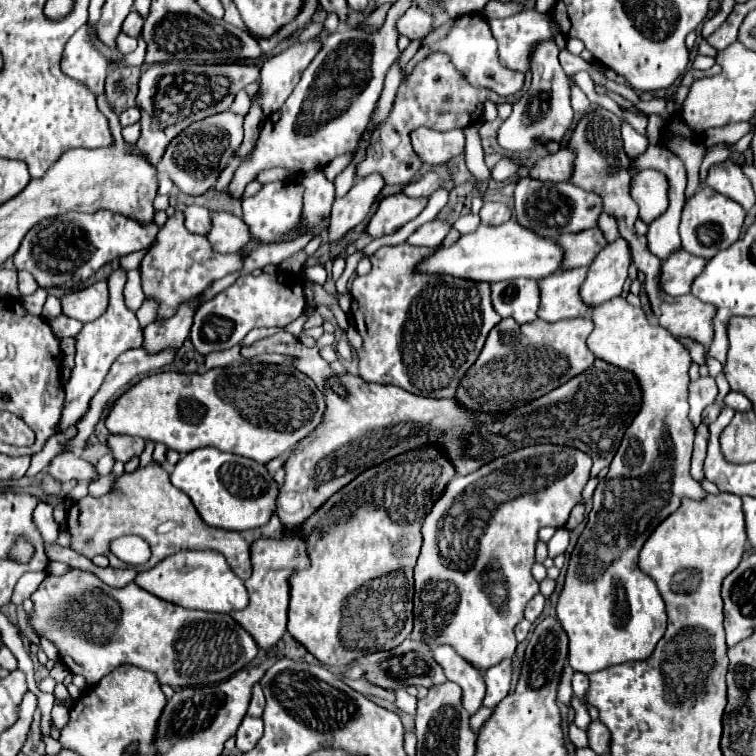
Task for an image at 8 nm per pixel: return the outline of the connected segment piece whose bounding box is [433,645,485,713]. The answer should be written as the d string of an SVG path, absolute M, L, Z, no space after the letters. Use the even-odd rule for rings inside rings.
M441 645L433 649L437 663L445 669L449 681L455 681L463 689L463 705L467 711L475 713L483 705L485 697L485 681L483 671L465 661L453 647Z

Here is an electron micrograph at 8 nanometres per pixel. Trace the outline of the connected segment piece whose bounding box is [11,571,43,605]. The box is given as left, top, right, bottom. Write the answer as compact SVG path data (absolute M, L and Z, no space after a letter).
M41 571L39 573L25 573L19 579L17 587L15 587L15 595L12 595L11 603L21 605L25 599L29 599L37 591L37 587L41 585L41 581L43 581L43 573Z

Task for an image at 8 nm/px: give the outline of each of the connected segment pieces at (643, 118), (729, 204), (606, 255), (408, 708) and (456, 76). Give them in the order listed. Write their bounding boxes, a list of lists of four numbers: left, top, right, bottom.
[[621,107,647,137],[679,189,745,259],[579,239,629,307],[395,689,417,715],[357,53,531,185]]

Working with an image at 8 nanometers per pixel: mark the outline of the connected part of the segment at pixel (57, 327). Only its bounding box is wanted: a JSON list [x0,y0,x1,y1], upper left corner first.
[49,315,83,339]

